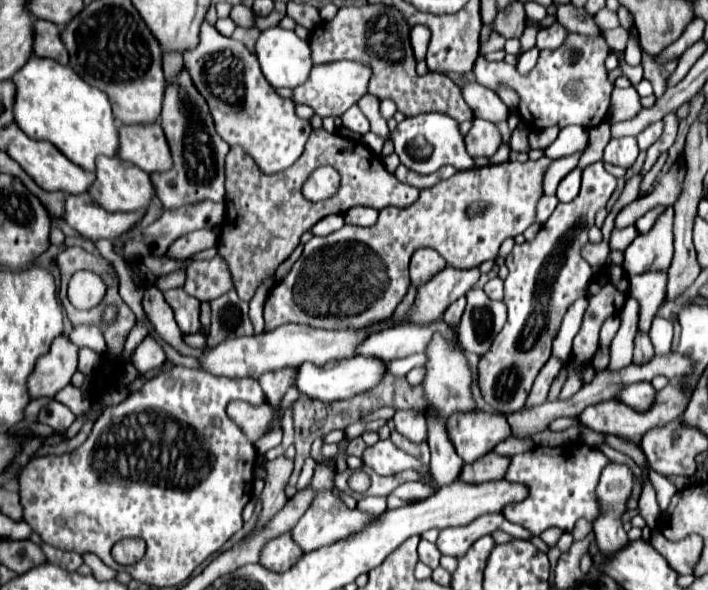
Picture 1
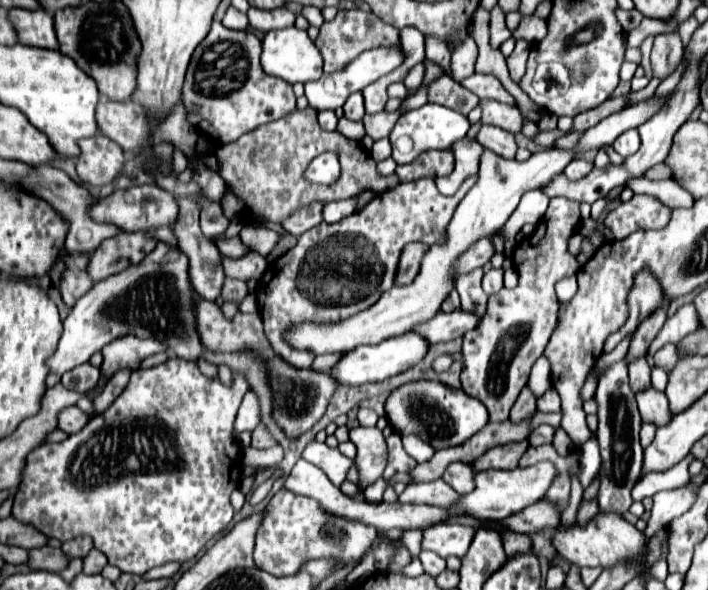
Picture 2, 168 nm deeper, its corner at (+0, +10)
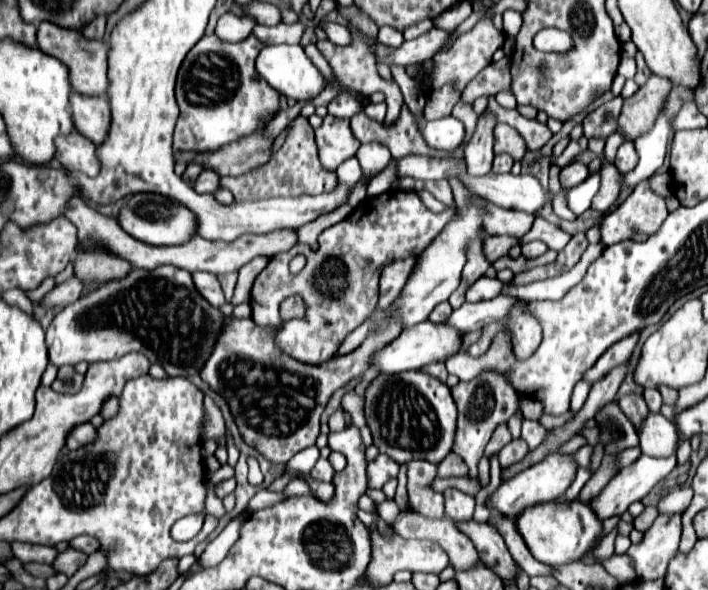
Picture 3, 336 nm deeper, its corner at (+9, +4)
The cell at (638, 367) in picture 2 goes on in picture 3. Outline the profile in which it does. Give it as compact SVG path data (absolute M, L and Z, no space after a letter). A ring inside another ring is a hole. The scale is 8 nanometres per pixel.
M627 395L619 401L619 407L621 407L621 411L625 411L625 415L633 423L635 431L639 431L641 419L645 419L645 415L649 415L649 409L647 409L643 397L641 395Z

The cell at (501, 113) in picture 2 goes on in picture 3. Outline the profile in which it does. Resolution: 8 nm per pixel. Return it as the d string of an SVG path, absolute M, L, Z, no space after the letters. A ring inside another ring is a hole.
M499 123L495 127L495 153L507 153L513 157L513 161L521 161L527 153L527 147L517 131Z

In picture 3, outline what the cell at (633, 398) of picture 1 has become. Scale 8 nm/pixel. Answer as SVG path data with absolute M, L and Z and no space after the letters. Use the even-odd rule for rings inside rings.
M649 413L645 419L641 433L641 451L653 457L669 457L677 451L677 431L671 421L667 421L661 413Z

